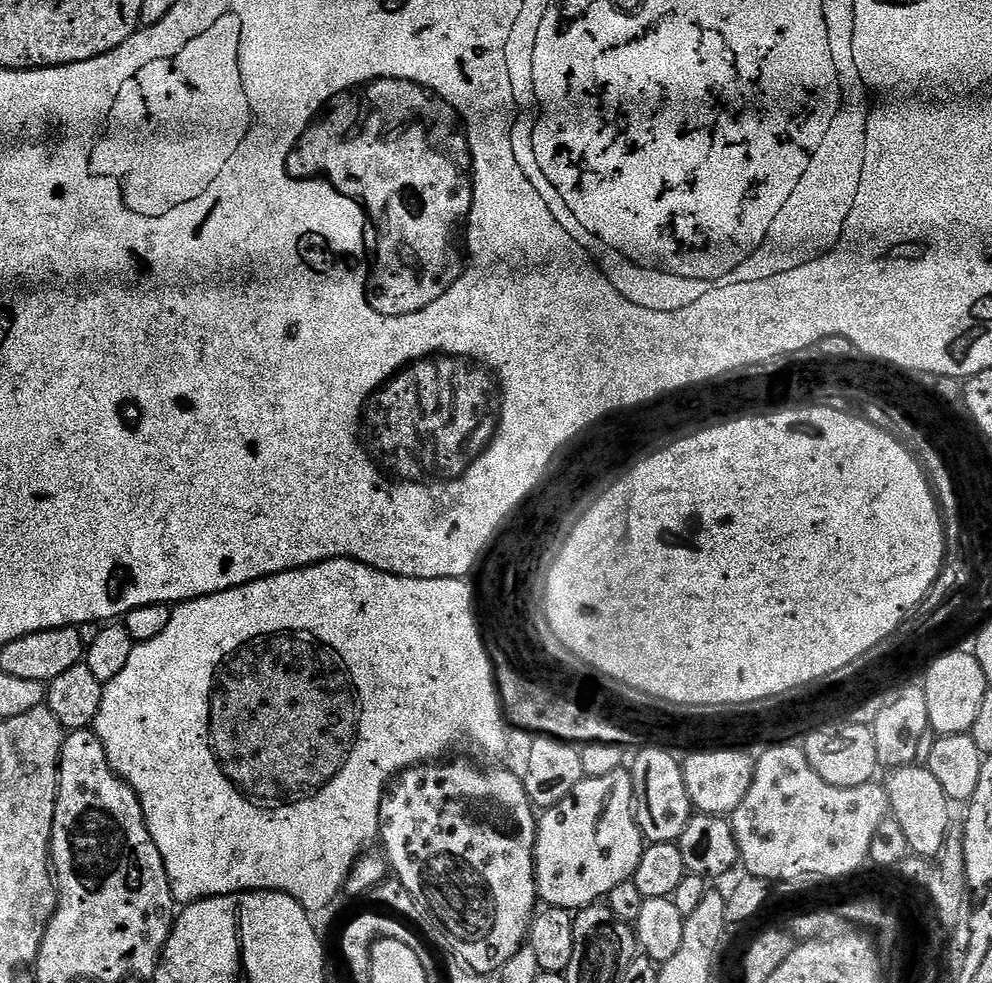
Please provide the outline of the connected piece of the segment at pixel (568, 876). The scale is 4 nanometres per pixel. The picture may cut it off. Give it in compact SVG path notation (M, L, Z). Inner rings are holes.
M623 767L588 776L562 802L539 813L536 826L539 899L547 907L569 910L603 901L614 886L633 879L645 847L646 832L638 819L631 771Z

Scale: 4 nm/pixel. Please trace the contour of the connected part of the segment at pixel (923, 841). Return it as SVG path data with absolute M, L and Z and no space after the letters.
M909 766L897 768L886 783L888 793L888 807L891 815L900 826L906 836L908 851L911 855L927 858L935 858L942 850L944 839L947 838L949 829L953 827L950 801L946 790L942 790L938 778L927 766Z

